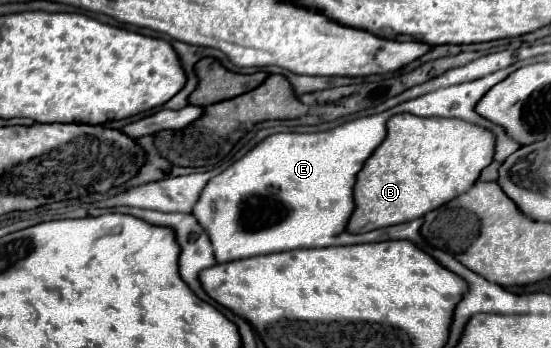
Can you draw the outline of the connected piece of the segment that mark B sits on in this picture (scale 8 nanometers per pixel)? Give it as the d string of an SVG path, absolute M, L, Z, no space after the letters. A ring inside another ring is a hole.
M399 114L389 118L385 140L365 160L365 166L357 176L355 190L353 190L355 210L347 222L347 232L363 234L375 228L387 228L387 226L411 222L435 210L437 206L443 206L445 202L457 198L459 194L469 190L475 184L479 172L493 162L493 146L495 146L495 136L489 130L483 130L481 126L473 126L465 120L419 118L413 114Z

